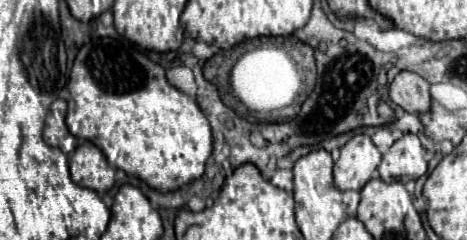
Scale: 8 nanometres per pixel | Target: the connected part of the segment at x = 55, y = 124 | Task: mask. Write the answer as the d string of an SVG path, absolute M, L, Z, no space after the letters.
M56 99L48 111L46 127L44 127L44 141L52 147L58 147L64 153L72 153L76 149L76 137L70 135L66 123L66 101Z

